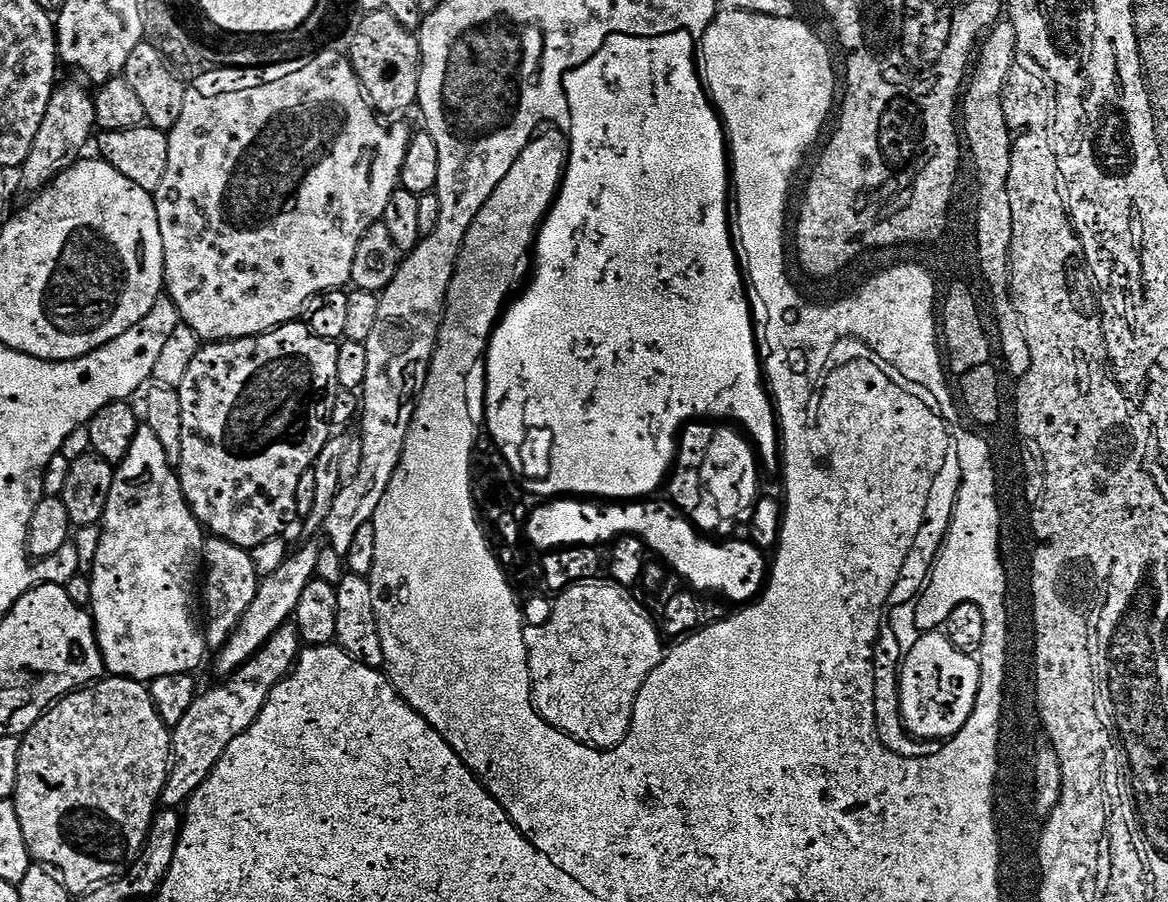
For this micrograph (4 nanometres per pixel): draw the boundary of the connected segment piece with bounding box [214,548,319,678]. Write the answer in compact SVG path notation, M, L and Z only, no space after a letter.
M304 548L301 552L293 551L288 559L274 570L274 574L263 577L256 587L255 598L250 606L240 616L231 635L221 644L215 653L214 668L218 677L228 678L233 672L249 661L267 641L287 623L295 613L300 594L316 573L316 563L319 560L317 549Z

